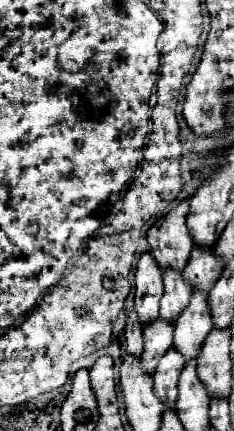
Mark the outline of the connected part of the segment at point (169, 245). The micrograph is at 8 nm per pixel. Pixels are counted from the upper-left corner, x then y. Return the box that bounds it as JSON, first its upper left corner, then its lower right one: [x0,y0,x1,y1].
[148,198,194,268]

